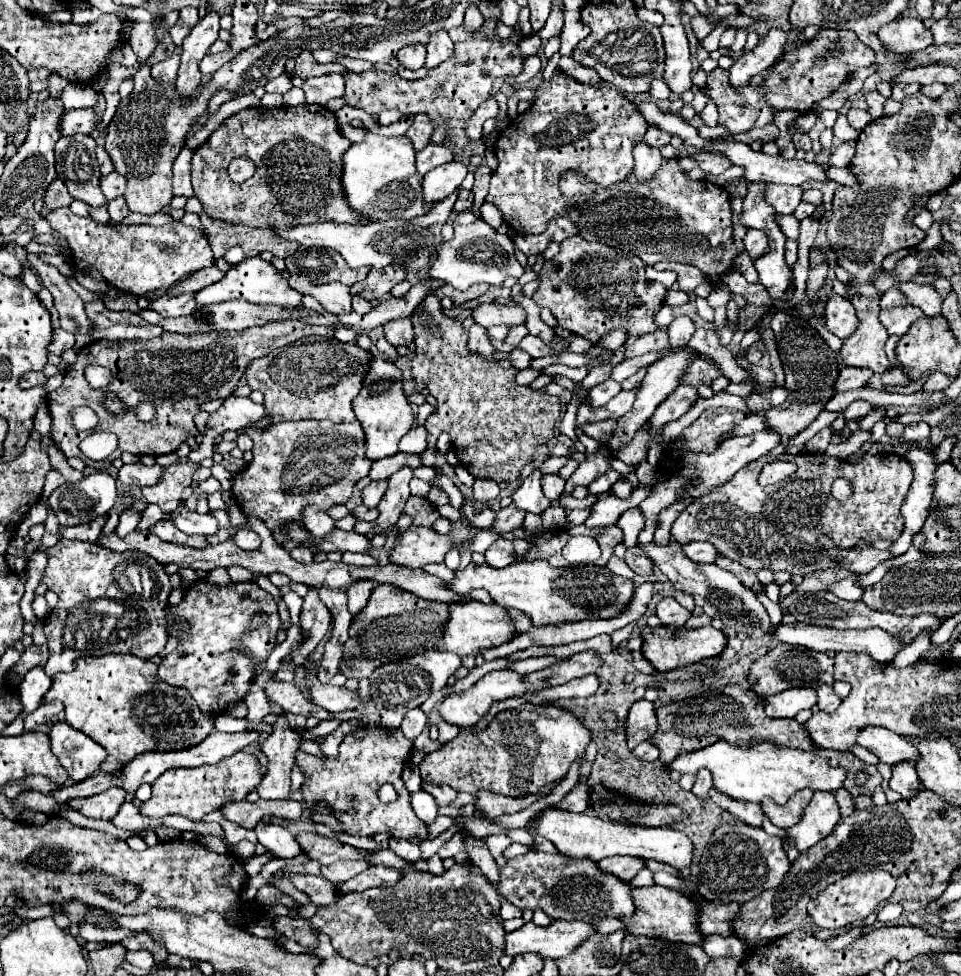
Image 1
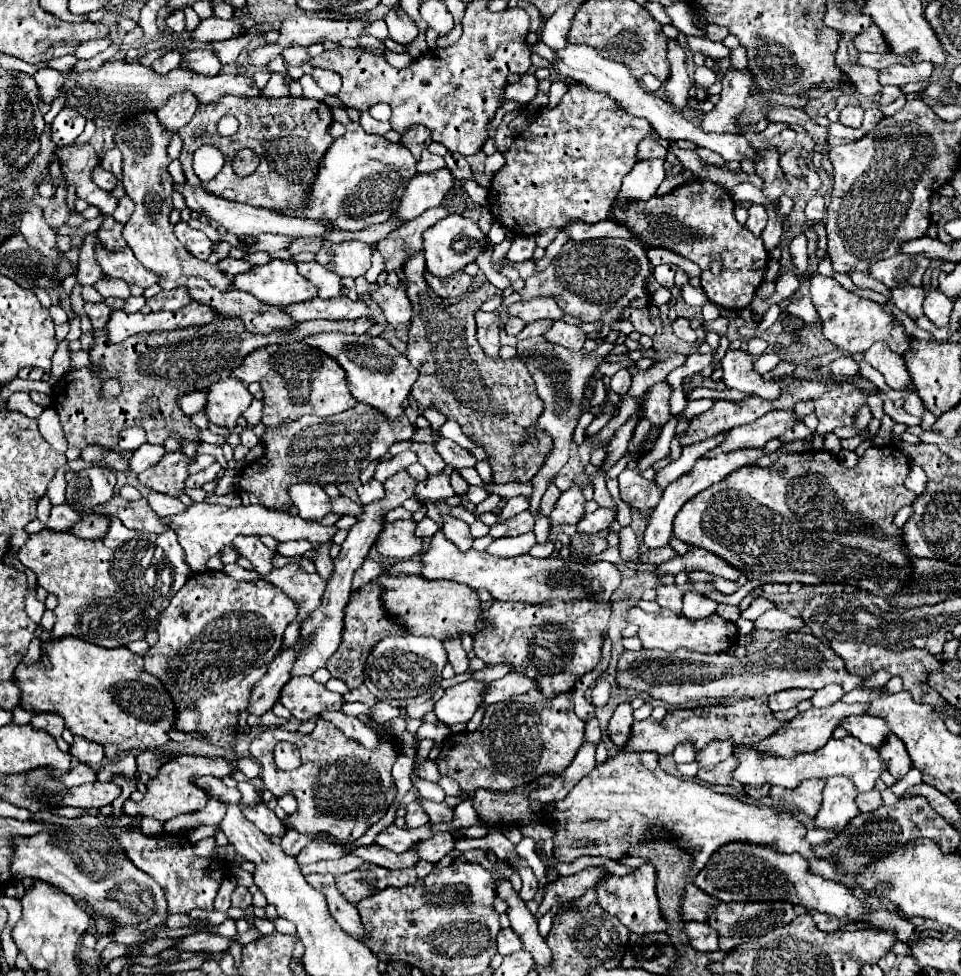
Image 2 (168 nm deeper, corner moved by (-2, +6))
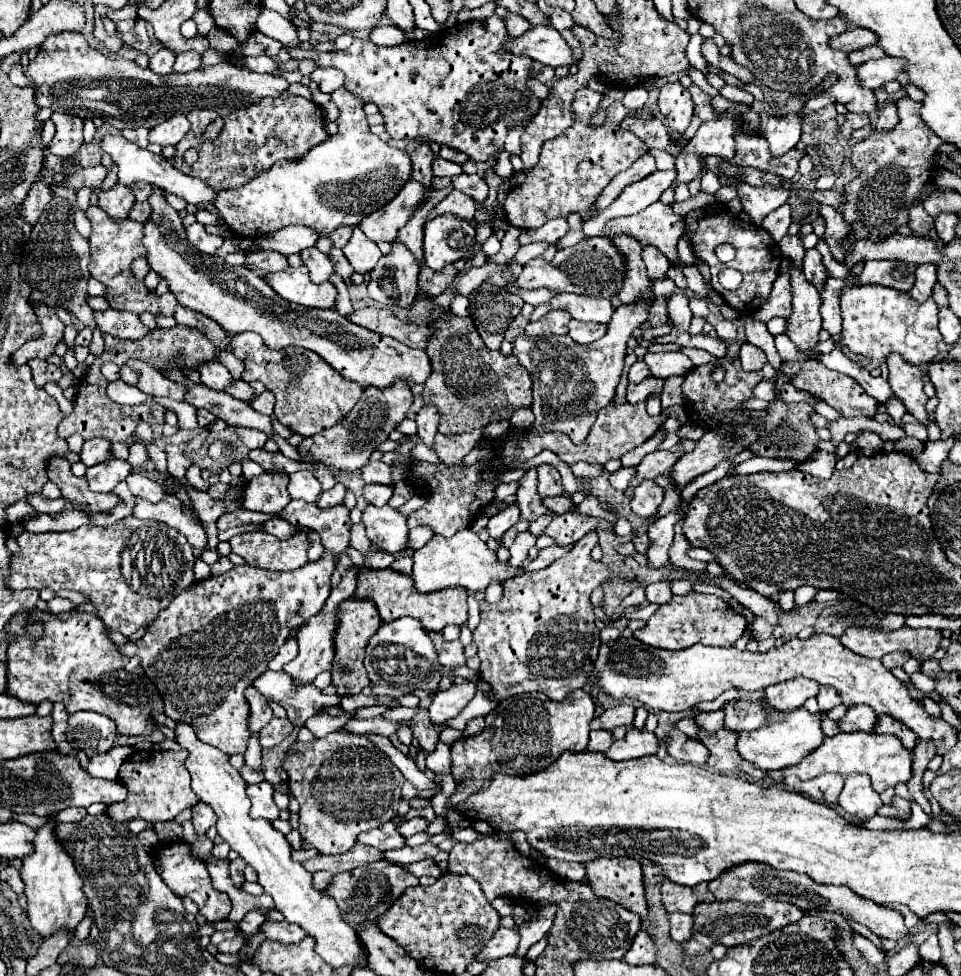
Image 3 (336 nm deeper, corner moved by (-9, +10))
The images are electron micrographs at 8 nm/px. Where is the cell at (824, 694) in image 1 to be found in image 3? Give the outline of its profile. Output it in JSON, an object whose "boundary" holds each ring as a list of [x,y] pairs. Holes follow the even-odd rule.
{"boundary":[[[820,686],[816,700],[818,700],[818,706],[820,706],[822,712],[828,712],[830,708],[840,704],[840,698],[836,698],[836,690],[832,690],[830,686]]]}

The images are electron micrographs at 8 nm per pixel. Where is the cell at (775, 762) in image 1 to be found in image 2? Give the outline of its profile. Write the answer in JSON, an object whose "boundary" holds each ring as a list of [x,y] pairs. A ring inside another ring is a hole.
{"boundary":[[[847,736],[843,740],[831,738],[823,748],[819,748],[815,752],[807,752],[807,754],[795,754],[793,758],[763,754],[751,746],[735,746],[733,758],[737,760],[737,768],[733,770],[733,780],[741,782],[745,786],[753,786],[753,788],[761,788],[765,784],[769,784],[769,786],[777,784],[777,786],[793,790],[803,780],[809,780],[809,778],[825,780],[829,776],[847,776],[859,792],[867,792],[875,786],[875,780],[887,768],[877,750],[873,750],[871,746],[865,746],[863,742],[857,742],[857,738],[853,738],[853,736]]]}

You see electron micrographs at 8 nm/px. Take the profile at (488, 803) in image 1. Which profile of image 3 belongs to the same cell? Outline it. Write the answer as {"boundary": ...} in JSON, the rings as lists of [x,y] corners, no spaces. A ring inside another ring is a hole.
{"boundary":[[[592,730],[590,732],[588,750],[592,750],[592,752],[606,752],[612,742],[614,742],[614,736],[612,736],[610,730]]]}

